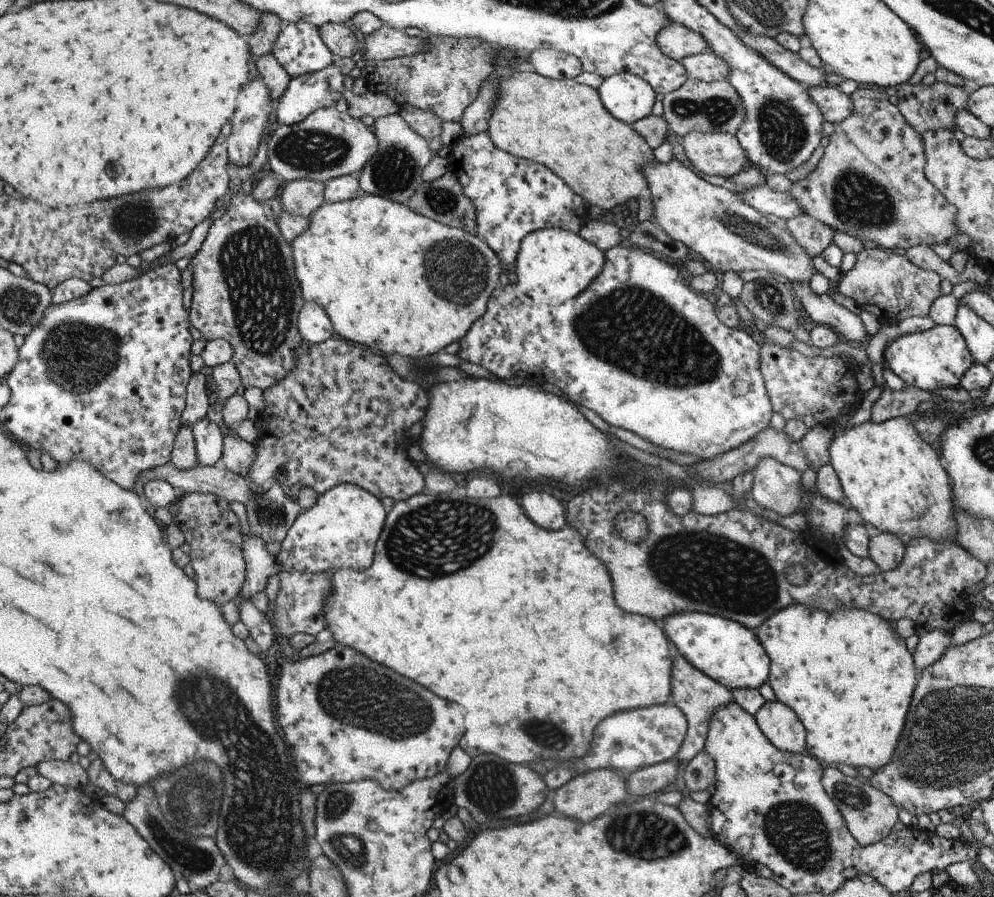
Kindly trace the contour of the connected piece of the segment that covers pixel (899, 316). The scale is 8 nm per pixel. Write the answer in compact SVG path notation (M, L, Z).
M865 247L862 252L857 254L854 267L843 273L838 283L834 285L834 294L856 310L867 310L874 313L882 324L894 324L908 317L926 317L934 300L942 295L940 282L942 282L941 276L938 276L934 271L918 268L908 260L904 252Z

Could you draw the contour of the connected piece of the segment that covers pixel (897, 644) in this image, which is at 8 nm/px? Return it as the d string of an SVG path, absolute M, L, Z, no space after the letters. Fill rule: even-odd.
M792 603L775 612L754 631L771 658L767 682L777 700L790 707L805 726L810 755L824 766L848 764L856 768L866 766L873 771L892 758L904 730L918 677L913 654L908 651L905 639L896 632L893 622L854 607L825 611Z

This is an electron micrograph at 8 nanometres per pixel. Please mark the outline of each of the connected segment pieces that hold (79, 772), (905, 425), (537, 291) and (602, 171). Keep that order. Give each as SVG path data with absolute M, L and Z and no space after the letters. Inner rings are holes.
M45 760L38 763L37 774L53 783L66 787L86 787L89 784L86 770L76 761Z
M930 397L930 402L920 404L916 411L907 417L894 417L883 423L866 421L857 423L844 433L834 433L834 438L829 444L830 463L841 482L848 506L860 514L864 525L870 524L904 541L912 537L928 537L933 541L952 539L958 543L958 526L953 514L953 492L944 462L939 452L918 434L915 427L920 415L934 404L938 404L939 400L940 398Z
M550 227L529 232L522 239L515 261L520 290L532 300L539 300L542 305L556 307L566 301L572 301L579 292L589 287L602 270L605 256L579 233Z
M514 71L504 75L497 86L497 99L487 120L487 133L496 148L546 166L581 196L588 206L598 206L618 214L620 204L638 198L640 219L654 221L653 201L641 171L648 163L656 161L653 150L633 125L615 119L606 110L598 89L578 83L575 79L551 79L536 71Z

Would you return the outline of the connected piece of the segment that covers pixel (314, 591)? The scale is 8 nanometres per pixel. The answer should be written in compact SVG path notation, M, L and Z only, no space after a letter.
M280 568L280 590L276 598L275 613L273 614L274 632L280 632L284 637L290 637L297 632L316 635L327 628L322 600L330 594L332 573L292 573Z

